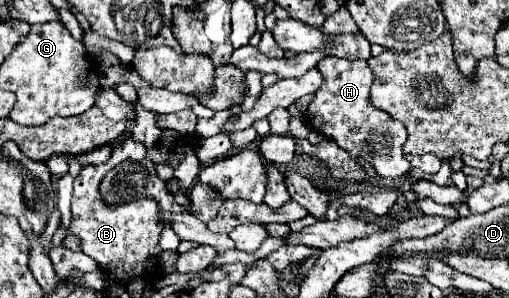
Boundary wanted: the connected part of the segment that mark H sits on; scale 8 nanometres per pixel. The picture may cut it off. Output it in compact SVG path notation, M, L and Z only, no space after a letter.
M326 57L318 63L318 69L324 75L324 85L316 91L314 101L308 105L308 119L314 131L320 131L324 137L334 139L340 147L348 149L350 155L362 155L374 165L378 175L386 179L398 179L408 173L410 163L402 153L402 143L408 133L406 127L390 117L386 111L370 103L370 87L374 75L366 61L348 61L338 57Z

